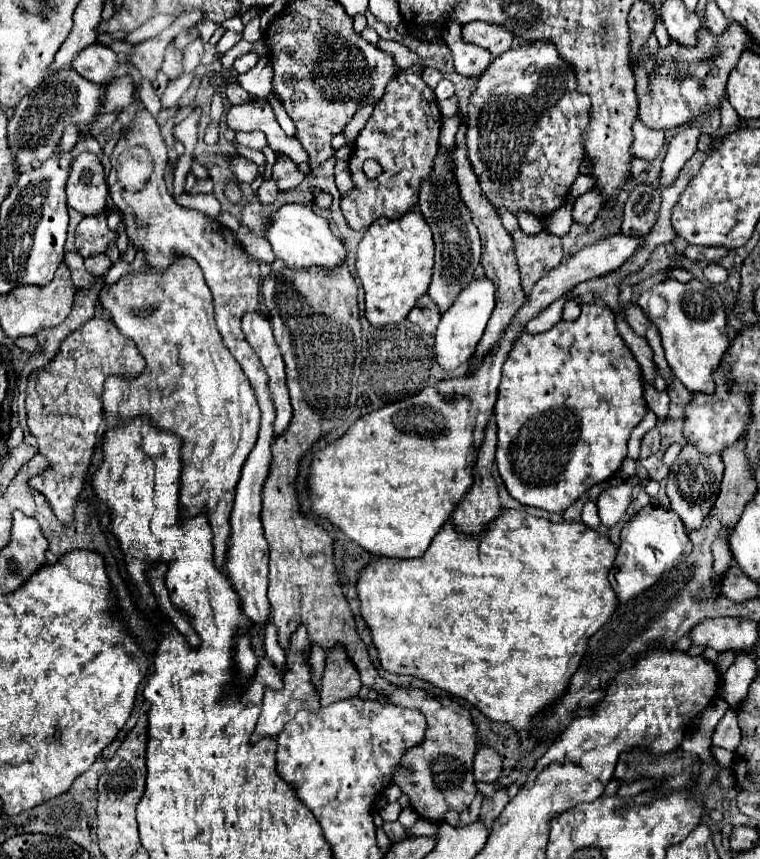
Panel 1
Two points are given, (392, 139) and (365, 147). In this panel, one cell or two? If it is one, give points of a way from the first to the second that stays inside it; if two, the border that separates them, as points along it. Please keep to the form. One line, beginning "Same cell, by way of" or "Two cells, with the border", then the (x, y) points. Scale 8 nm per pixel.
Same cell, by way of (373, 141)

